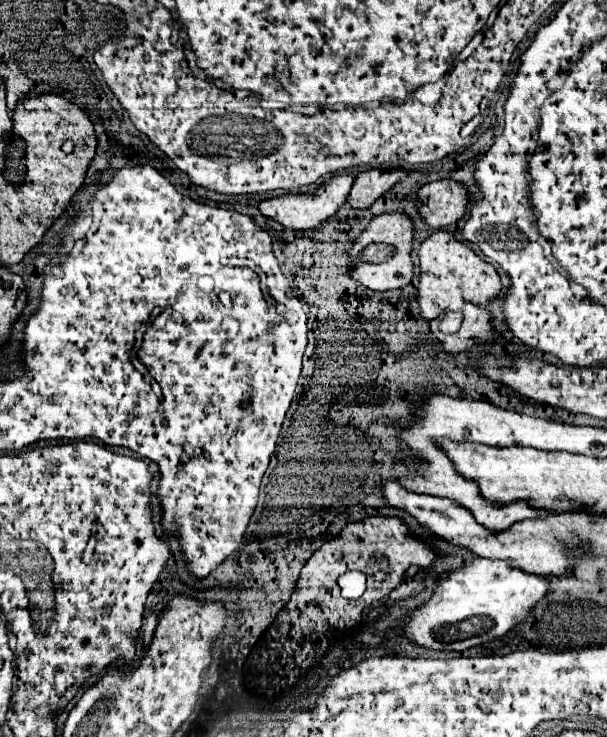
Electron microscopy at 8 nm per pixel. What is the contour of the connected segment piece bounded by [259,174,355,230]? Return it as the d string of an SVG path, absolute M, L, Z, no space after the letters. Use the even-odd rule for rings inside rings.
M339 174L339 176L333 176L329 182L319 184L315 192L307 192L307 194L285 194L285 196L263 200L259 204L259 210L265 216L281 222L285 228L293 228L293 230L317 228L321 222L325 222L329 216L333 216L347 202L347 196L349 196L349 192L353 188L353 180L355 180L353 174Z

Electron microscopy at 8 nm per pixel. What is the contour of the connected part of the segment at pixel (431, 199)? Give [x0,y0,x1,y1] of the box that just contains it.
[419,180,471,228]

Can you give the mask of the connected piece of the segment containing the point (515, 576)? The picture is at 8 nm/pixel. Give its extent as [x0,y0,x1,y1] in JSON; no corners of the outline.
[401,558,549,652]

